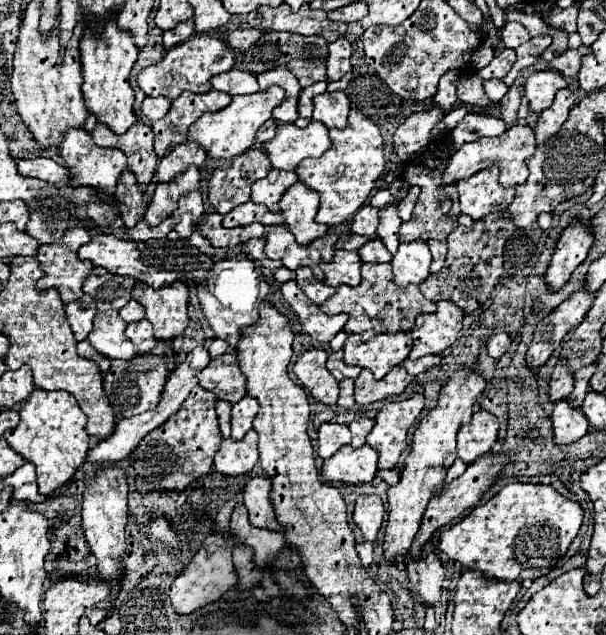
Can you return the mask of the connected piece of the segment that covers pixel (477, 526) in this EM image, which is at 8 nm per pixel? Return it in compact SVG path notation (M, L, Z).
M506 484L490 502L474 508L466 518L440 534L438 548L464 568L480 570L486 578L504 582L536 580L558 566L582 526L582 508L566 500L552 486Z

